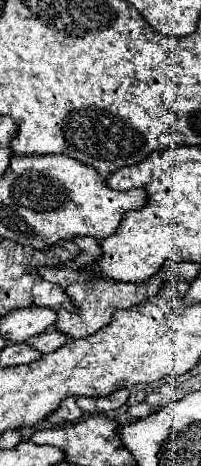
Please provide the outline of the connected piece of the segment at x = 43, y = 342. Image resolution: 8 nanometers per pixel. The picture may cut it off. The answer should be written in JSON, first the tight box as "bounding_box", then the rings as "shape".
{"bounding_box":[28,328,68,354],"shape":[[[48,328],[44,330],[44,334],[38,334],[36,338],[30,338],[28,346],[32,346],[34,350],[38,350],[40,354],[48,354],[48,352],[54,352],[56,348],[60,348],[68,338],[62,336],[58,330],[54,328]]]}

